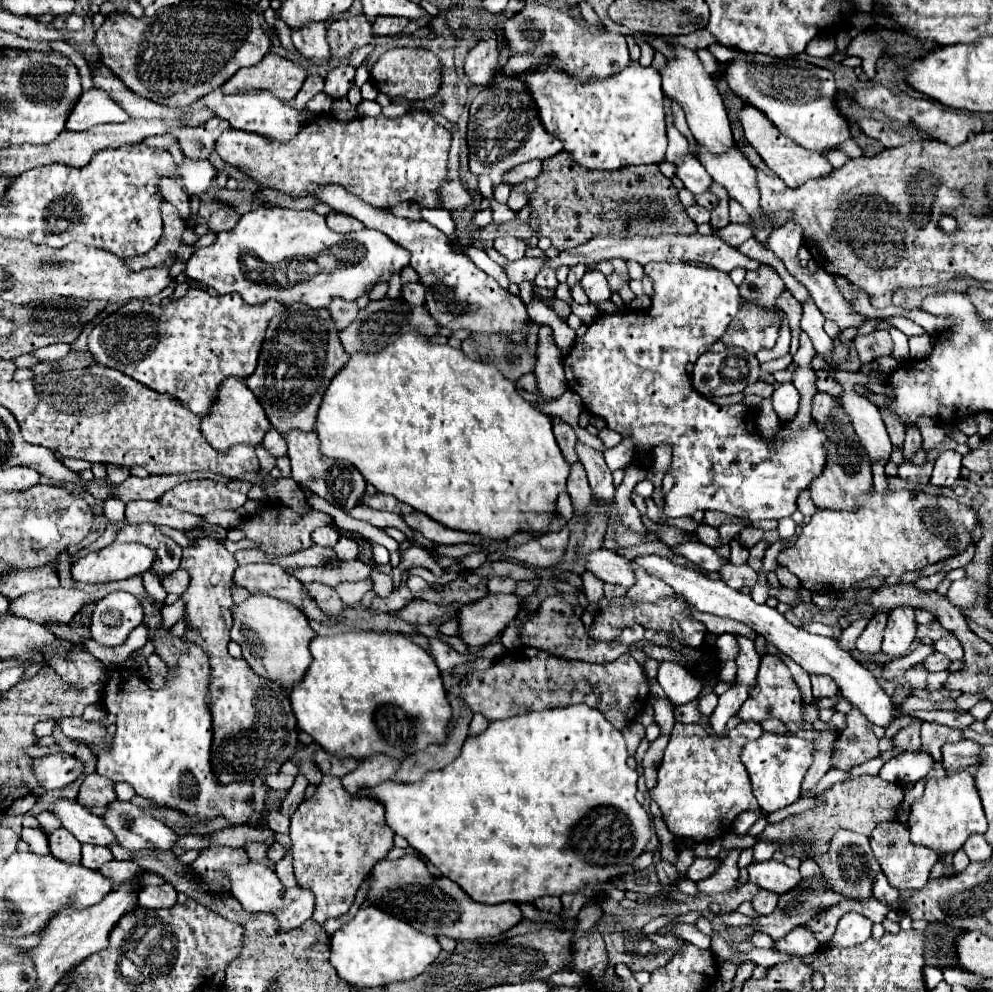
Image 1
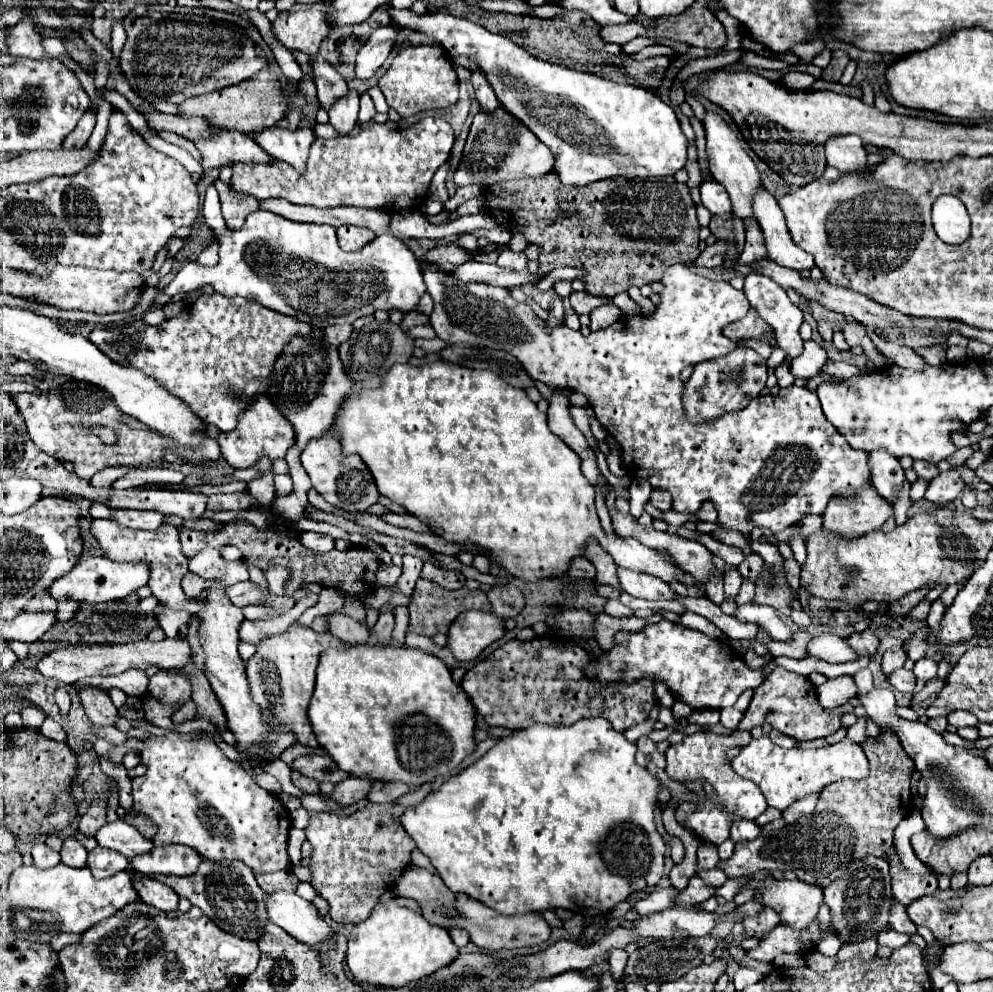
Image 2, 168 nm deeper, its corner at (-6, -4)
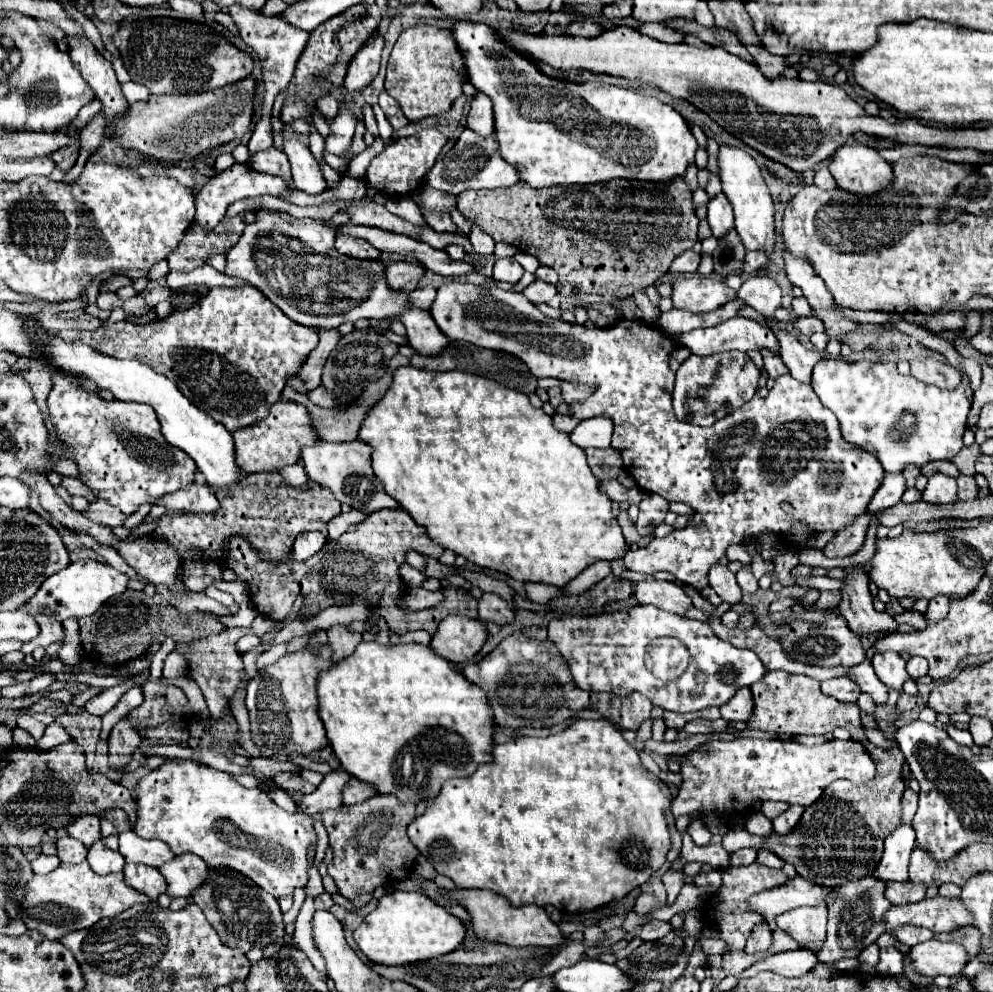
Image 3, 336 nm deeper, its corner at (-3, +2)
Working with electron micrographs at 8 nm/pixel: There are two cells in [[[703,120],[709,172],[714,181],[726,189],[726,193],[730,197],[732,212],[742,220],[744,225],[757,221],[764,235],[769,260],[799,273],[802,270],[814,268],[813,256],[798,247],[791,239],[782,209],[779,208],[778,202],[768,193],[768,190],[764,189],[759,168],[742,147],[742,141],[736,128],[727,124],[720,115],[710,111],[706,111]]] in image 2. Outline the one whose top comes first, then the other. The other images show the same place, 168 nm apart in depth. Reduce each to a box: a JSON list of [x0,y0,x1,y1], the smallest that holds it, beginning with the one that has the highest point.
[[703,111,763,225],[753,187,814,273]]

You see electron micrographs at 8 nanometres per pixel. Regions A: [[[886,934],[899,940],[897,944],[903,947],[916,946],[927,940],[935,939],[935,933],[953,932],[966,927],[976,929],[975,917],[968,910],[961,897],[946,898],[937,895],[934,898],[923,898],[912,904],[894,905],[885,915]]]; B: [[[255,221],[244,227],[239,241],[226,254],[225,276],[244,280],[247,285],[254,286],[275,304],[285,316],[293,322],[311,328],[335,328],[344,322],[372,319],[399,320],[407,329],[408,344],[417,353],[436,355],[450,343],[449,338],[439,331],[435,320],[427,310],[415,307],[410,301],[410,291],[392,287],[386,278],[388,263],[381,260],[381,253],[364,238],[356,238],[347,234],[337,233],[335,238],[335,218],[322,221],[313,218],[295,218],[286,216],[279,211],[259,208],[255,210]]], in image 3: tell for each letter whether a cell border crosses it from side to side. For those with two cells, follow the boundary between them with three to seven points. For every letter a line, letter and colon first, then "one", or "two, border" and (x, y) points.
A: two, border (934, 933), (926, 927), (913, 923), (904, 923), (898, 925), (890, 934)
B: two, border (336, 238), (334, 245), (346, 255), (359, 258), (380, 258)

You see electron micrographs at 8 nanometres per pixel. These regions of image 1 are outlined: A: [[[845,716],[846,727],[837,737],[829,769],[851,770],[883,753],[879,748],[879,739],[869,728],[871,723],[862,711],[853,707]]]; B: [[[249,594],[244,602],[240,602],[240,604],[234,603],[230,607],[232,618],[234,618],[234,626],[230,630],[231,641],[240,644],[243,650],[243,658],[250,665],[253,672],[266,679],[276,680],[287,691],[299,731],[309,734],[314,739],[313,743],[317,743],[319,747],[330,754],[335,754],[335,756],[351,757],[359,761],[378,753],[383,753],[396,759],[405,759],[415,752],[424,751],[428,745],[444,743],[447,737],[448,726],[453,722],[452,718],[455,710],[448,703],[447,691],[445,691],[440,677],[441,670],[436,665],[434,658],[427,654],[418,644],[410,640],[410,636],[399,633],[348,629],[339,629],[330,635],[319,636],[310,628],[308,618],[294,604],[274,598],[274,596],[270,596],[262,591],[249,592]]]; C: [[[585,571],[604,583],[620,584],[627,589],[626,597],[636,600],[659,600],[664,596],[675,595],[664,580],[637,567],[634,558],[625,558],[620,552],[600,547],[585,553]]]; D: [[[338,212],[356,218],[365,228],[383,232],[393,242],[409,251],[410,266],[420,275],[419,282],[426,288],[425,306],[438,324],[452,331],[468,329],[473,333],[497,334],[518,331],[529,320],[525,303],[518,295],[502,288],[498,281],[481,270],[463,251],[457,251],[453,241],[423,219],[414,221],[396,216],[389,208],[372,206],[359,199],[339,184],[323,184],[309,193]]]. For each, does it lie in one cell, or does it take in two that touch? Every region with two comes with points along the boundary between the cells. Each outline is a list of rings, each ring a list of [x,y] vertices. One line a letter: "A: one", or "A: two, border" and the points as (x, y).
A: one
B: two, border (317, 635), (308, 645), (312, 656), (309, 666), (301, 678), (286, 690)
C: two, border (627, 559), (626, 561), (634, 573), (634, 582), (626, 588)
D: one

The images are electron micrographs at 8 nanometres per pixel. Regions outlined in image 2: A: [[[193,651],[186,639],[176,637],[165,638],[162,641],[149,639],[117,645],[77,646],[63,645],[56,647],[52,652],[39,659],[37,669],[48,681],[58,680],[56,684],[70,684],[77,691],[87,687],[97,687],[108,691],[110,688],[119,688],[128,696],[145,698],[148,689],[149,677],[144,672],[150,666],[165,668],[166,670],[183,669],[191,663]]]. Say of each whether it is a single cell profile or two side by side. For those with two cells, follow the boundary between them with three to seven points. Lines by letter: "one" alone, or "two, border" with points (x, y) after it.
A: two, border (143, 671), (133, 668), (116, 675), (90, 675), (70, 684)

